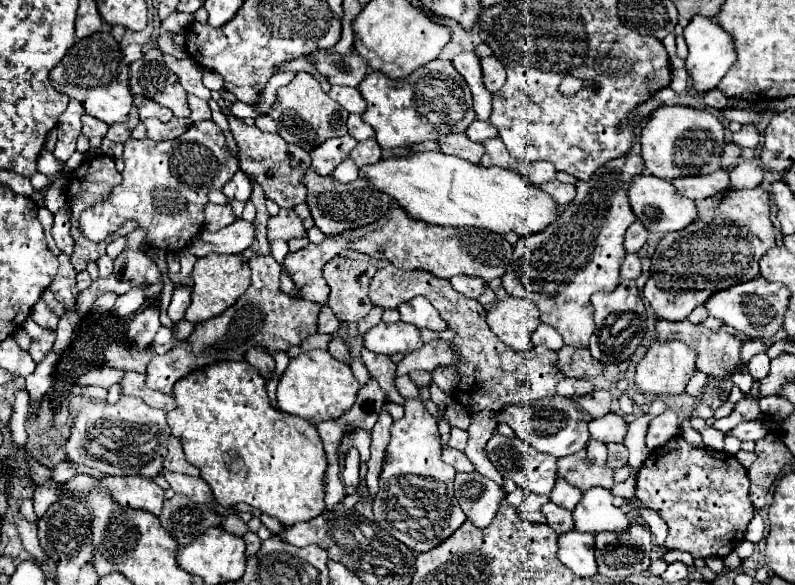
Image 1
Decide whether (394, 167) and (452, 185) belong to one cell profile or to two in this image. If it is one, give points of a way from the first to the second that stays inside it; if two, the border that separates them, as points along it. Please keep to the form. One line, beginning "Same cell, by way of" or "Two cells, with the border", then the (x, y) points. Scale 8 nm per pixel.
Same cell, by way of (431, 178)

